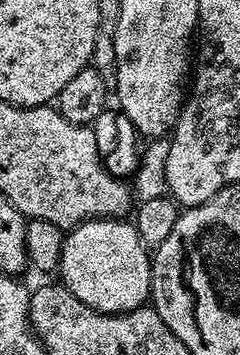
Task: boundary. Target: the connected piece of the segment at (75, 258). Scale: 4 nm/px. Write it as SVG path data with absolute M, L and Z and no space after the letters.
M93 219L81 221L74 229L67 230L62 247L62 259L58 270L58 277L62 284L71 291L82 303L86 303L92 309L97 309L99 313L129 313L131 309L139 309L149 300L152 291L152 259L149 246L138 235L135 224L128 219Z

